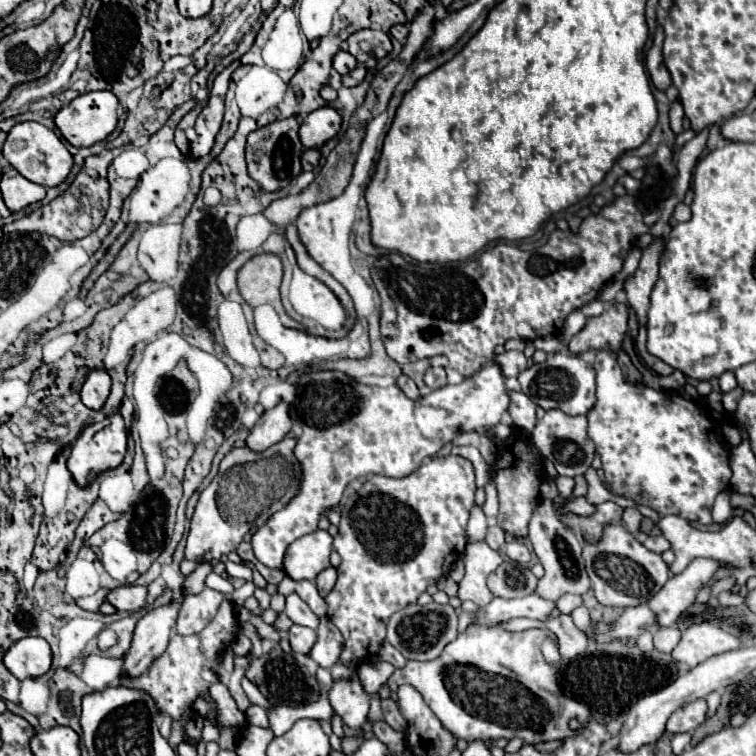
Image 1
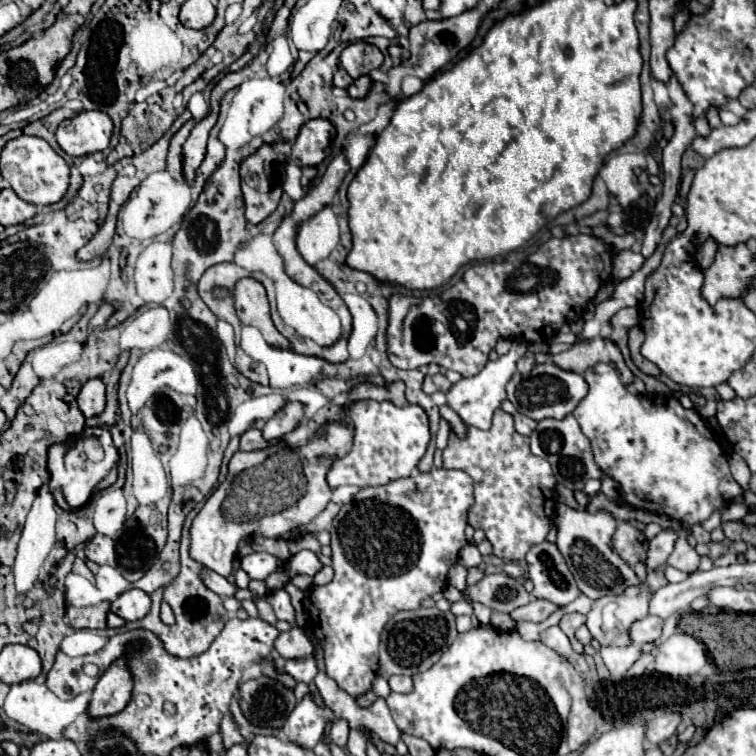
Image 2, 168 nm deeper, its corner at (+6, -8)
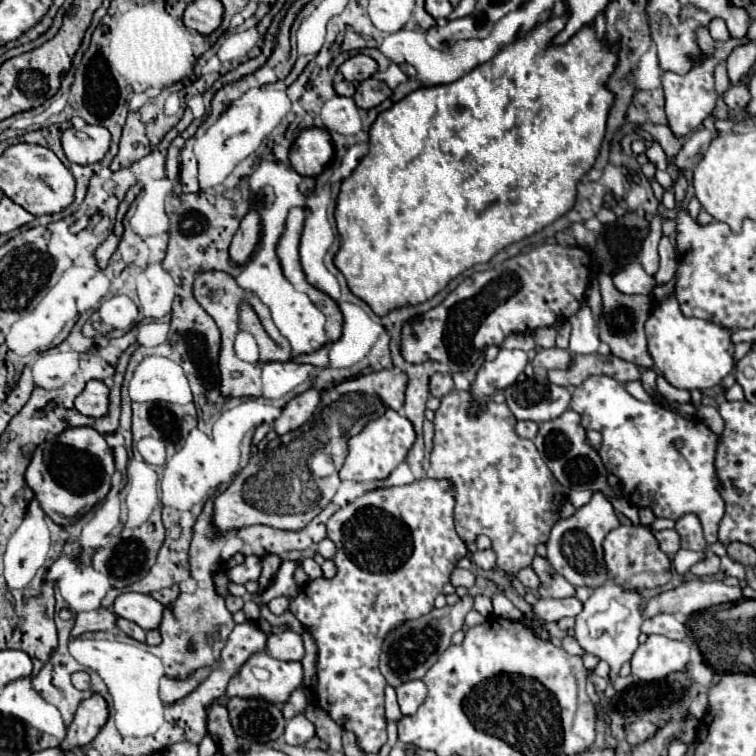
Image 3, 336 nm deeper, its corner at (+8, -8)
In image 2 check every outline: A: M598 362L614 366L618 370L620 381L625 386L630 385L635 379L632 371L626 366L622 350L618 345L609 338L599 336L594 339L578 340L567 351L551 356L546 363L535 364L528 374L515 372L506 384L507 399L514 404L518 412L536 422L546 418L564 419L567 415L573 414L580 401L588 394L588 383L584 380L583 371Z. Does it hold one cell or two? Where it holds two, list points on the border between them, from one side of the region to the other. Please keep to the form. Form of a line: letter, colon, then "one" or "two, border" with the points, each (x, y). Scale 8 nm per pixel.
A: two, border (550, 358), (562, 368), (574, 370), (582, 374)

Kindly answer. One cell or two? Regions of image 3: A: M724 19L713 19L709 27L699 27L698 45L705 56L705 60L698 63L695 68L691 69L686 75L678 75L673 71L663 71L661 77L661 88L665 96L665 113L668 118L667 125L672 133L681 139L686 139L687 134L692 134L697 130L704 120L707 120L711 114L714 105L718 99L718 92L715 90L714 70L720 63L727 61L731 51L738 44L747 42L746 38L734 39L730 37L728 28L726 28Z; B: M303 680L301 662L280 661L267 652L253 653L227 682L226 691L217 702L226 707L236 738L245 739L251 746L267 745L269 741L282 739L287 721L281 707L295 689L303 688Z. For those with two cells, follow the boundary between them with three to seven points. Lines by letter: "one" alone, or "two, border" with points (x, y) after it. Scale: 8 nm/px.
A: two, border (707, 28), (709, 34), (716, 40), (724, 41), (731, 38)
B: two, border (225, 705), (232, 696), (240, 696), (243, 699), (262, 699), (267, 703), (280, 707)

